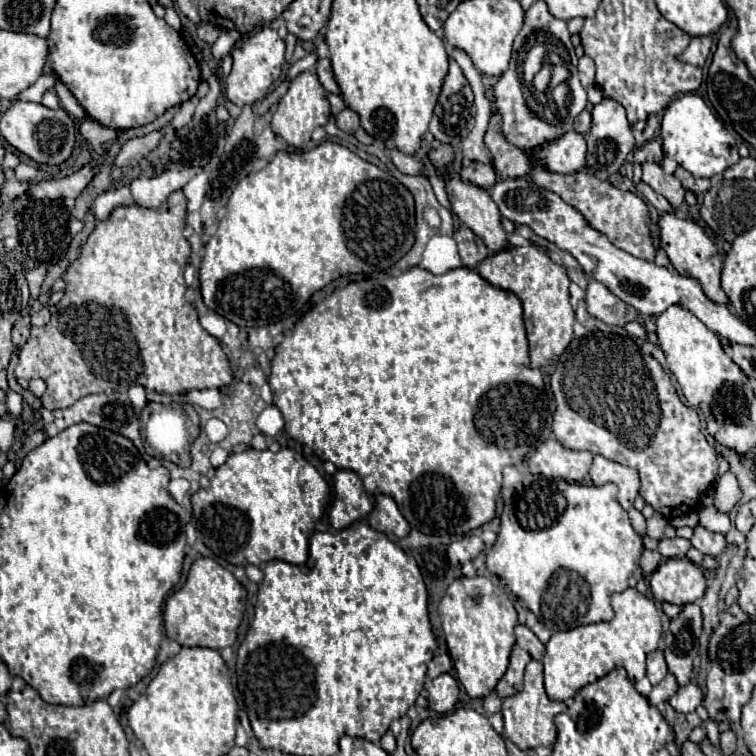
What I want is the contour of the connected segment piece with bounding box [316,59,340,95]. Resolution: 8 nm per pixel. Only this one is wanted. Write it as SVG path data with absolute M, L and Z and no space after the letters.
M318 59L316 73L318 73L318 79L320 79L322 87L324 87L328 93L340 95L340 87L338 87L338 83L336 83L336 79L334 79L334 73L332 73L332 67L330 67L330 59Z

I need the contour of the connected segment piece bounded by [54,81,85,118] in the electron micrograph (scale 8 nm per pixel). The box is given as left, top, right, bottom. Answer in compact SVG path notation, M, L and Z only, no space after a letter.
M60 81L56 82L54 90L59 96L60 104L69 114L76 118L83 118L85 116L85 110L77 102L70 90Z

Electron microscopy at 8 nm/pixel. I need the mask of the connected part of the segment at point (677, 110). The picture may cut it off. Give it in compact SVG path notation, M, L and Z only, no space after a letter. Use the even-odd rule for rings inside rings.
M690 93L684 97L674 99L662 119L662 149L664 155L674 159L680 167L684 167L694 177L714 177L738 163L738 145L736 139L730 137L730 133L722 127L722 123L714 117L714 113L708 109L702 97ZM682 129L690 129L686 137L682 135Z

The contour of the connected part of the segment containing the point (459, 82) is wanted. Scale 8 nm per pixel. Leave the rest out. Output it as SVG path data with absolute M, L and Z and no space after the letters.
M450 59L448 75L444 77L438 105L430 121L430 133L434 139L450 145L460 145L460 141L474 127L474 95L460 69L460 65Z

